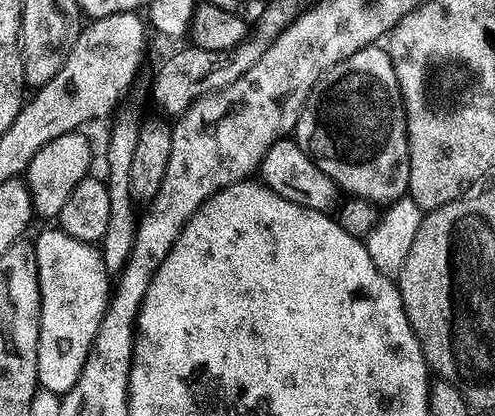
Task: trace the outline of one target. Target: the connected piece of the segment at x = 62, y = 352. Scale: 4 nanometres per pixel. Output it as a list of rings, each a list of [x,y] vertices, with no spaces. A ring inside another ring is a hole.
[[[61,228],[46,229],[33,242],[38,268],[38,296],[40,312],[38,314],[38,367],[37,384],[41,388],[59,395],[67,393],[80,379],[80,371],[84,367],[84,359],[88,359],[88,351],[96,339],[96,331],[100,327],[100,319],[110,301],[112,277],[106,272],[101,252],[91,242],[72,239],[72,235],[63,233]]]

